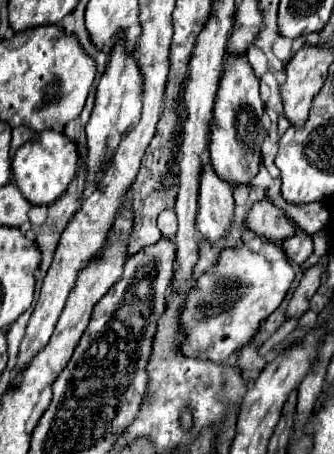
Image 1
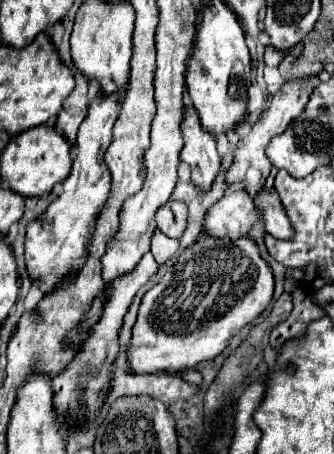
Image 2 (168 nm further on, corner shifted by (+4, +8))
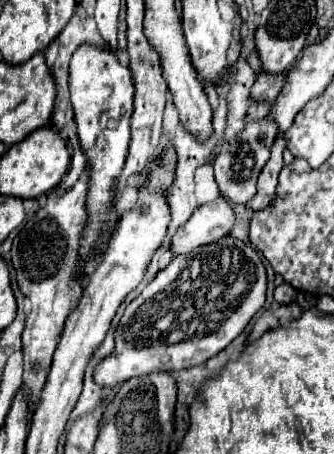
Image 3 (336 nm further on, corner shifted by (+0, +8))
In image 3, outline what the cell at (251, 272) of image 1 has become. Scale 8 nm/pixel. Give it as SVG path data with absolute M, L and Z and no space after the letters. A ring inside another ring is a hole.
M224 236L186 256L176 256L158 276L136 296L124 310L114 334L114 352L94 368L96 384L114 388L116 384L134 376L146 376L158 370L182 370L200 366L220 350L224 350L264 306L266 300L266 272L258 252L238 238Z

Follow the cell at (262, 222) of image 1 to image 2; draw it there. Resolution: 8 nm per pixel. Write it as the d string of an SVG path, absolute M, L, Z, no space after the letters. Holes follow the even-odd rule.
M230 190L206 214L206 234L214 238L248 236L256 222L262 222L262 212L254 208L254 198L246 190Z

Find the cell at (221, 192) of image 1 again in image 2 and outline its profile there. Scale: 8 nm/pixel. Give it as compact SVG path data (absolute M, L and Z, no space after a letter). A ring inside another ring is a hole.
M196 112L184 116L182 136L184 136L184 148L180 152L180 160L190 166L194 186L202 192L208 192L222 164L216 150L216 140L210 134L202 132Z

